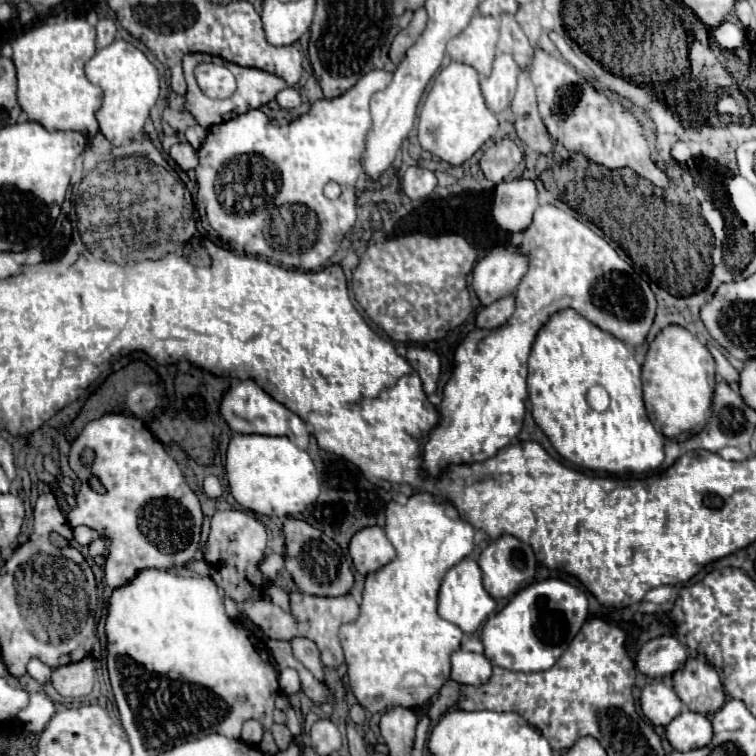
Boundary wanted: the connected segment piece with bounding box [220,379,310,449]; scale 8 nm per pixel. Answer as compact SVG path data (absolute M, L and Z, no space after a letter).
M252 379L248 381L240 381L236 383L222 399L220 405L220 413L226 419L226 423L230 425L230 429L234 433L258 433L258 435L284 435L290 441L294 441L298 447L308 449L308 439L310 433L304 425L304 421L292 413L290 409L286 409L284 405L276 403L266 391L262 391Z

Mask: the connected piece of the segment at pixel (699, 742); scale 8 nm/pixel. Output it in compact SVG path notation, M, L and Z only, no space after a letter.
M682 711L666 725L666 737L676 751L692 751L704 747L712 739L712 721L694 711Z

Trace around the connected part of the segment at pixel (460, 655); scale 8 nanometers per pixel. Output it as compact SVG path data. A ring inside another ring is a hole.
M458 649L454 651L454 655L450 655L450 663L452 663L450 679L462 685L482 685L492 675L490 661L480 653Z

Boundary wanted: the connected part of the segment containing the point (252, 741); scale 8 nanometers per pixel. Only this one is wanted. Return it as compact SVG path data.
M250 719L242 727L242 741L248 745L258 745L262 741L262 733L264 733L264 727L258 721Z

